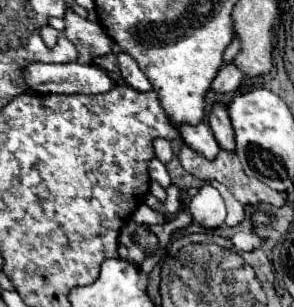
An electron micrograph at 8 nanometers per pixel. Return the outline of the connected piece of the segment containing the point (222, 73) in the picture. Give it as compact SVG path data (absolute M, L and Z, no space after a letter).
M230 61L230 63L226 63L226 65L220 67L218 75L212 81L212 89L220 91L220 93L236 91L240 87L240 83L242 83L242 77L244 77L242 71L236 67L234 61Z

